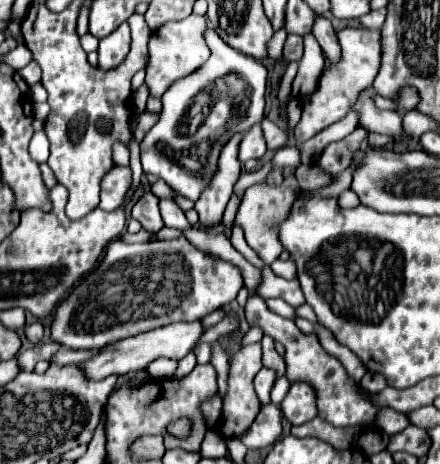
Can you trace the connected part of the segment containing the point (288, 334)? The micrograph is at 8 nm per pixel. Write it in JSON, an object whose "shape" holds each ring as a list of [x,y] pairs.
{"shape":[[[253,294],[249,296],[249,300],[245,304],[245,318],[247,318],[249,326],[259,326],[263,330],[263,334],[269,334],[275,342],[281,342],[285,346],[287,378],[291,382],[303,380],[303,382],[313,384],[313,388],[317,390],[319,416],[323,420],[327,420],[335,426],[365,426],[365,428],[375,426],[379,408],[359,394],[359,390],[355,388],[355,382],[347,376],[343,364],[323,350],[319,344],[319,338],[315,334],[303,334],[293,320],[287,320],[287,318],[271,312],[267,308],[265,300],[259,296],[253,296]]]}

